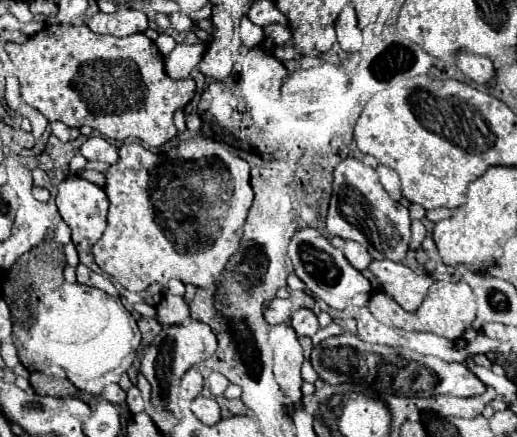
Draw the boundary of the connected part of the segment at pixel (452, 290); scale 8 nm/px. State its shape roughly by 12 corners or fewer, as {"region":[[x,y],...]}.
{"region":[[440,274],[416,312],[386,294],[368,310],[384,324],[464,336],[476,320],[476,296],[464,280]]}

